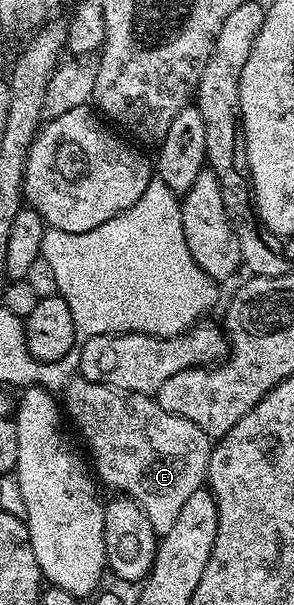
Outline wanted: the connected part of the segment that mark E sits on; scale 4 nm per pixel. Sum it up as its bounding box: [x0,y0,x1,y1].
[64,375,211,533]

